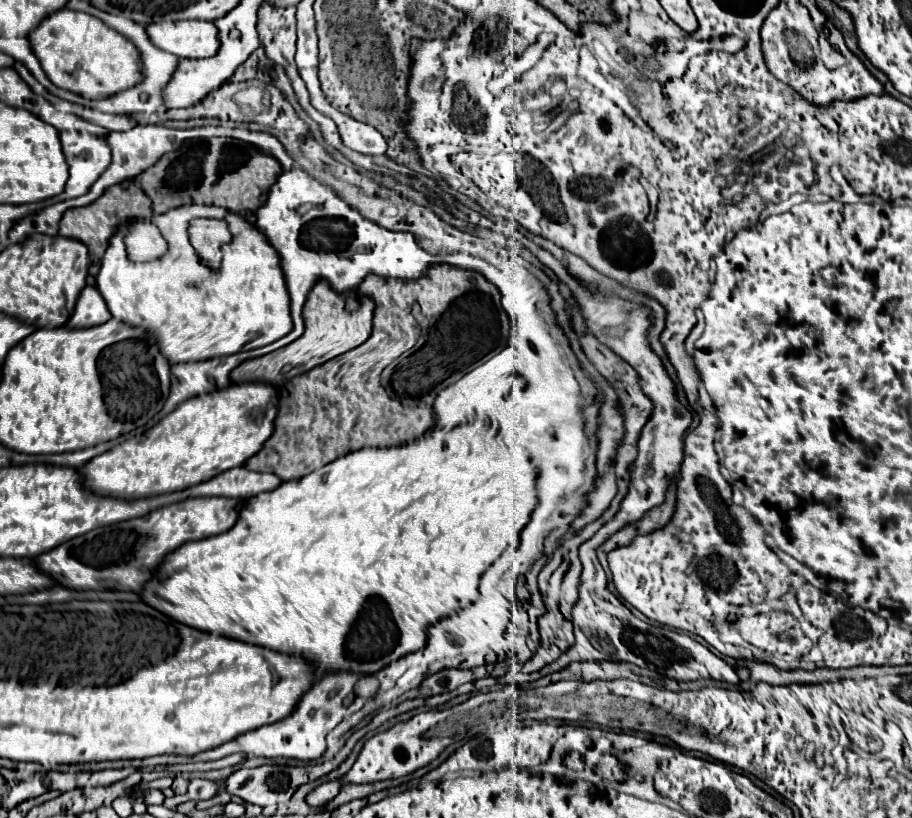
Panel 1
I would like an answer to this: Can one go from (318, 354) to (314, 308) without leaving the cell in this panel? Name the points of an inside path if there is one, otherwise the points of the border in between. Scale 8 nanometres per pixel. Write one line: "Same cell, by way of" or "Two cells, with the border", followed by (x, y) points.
Same cell, by way of (328, 338)

